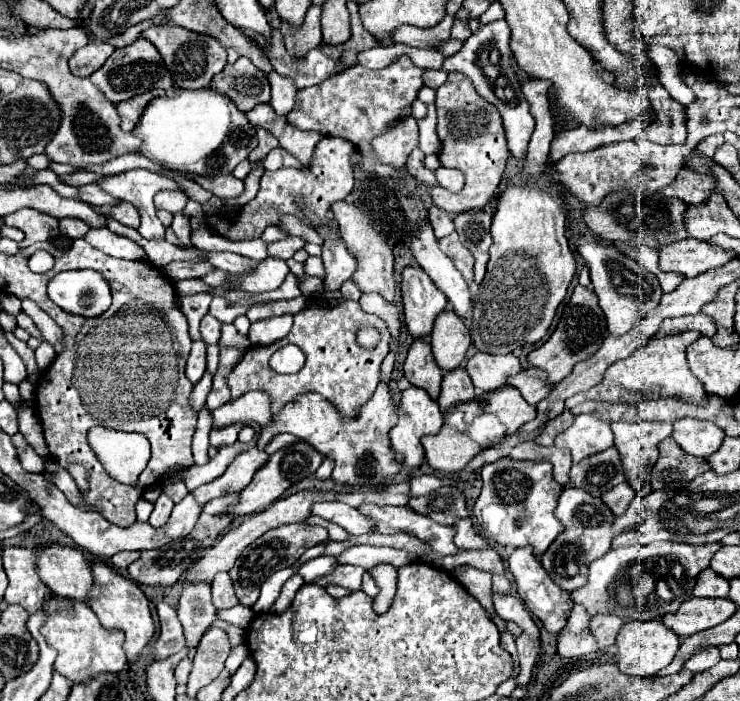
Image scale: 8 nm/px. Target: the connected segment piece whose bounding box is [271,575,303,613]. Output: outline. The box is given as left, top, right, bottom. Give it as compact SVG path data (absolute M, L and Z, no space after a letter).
M293 575L293 577L283 585L281 595L279 595L277 601L271 605L271 611L273 611L273 613L283 613L283 611L287 611L289 605L293 603L295 593L301 589L301 585L303 585L303 579L301 579L299 575Z

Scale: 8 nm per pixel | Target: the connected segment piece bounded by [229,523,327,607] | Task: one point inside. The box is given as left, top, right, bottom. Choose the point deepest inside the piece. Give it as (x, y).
(279, 547)

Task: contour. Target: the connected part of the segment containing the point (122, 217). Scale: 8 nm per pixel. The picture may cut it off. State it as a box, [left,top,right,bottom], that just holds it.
[93,203,139,229]

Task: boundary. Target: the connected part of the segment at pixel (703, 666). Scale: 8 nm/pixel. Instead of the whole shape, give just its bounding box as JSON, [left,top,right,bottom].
[685,649,721,673]

